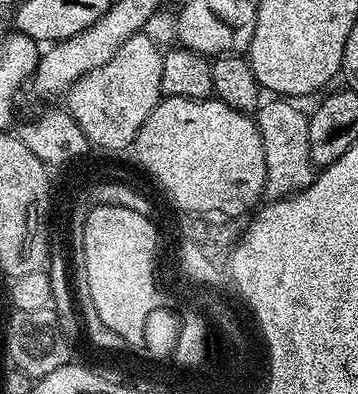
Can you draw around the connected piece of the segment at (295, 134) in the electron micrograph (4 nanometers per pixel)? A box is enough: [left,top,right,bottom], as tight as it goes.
[255,97,315,200]

